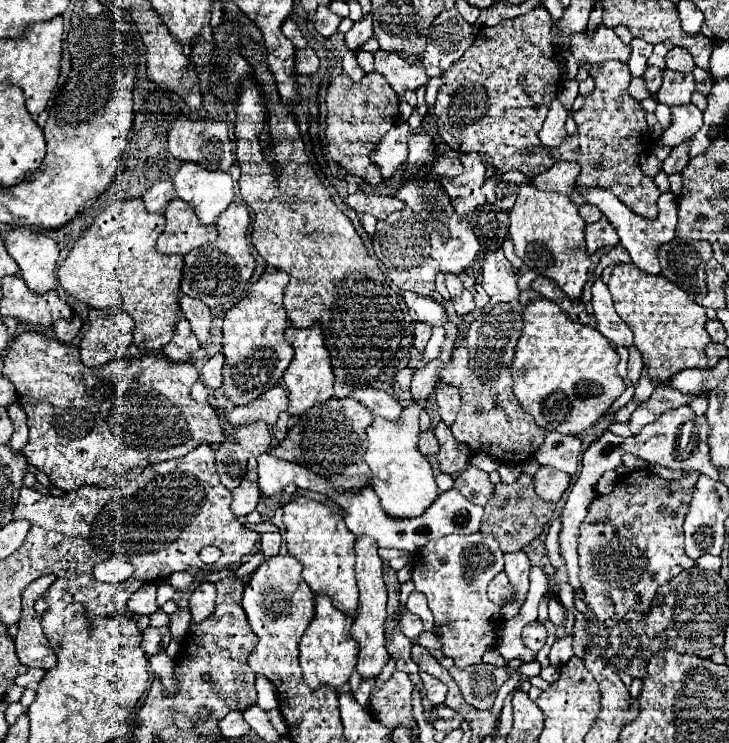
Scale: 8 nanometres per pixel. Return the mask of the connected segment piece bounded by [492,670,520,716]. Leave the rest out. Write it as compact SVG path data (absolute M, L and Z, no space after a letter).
M511 670L509 679L502 684L502 688L500 688L500 692L498 692L498 698L496 698L496 704L494 704L494 708L492 708L492 712L494 712L496 716L500 716L506 696L518 686L519 680L520 676L518 676L518 672Z

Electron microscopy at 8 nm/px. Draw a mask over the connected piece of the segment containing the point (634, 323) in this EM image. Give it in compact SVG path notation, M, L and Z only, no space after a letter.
M616 264L608 282L618 316L634 332L634 344L648 366L652 380L668 382L684 368L706 368L708 358L704 348L710 342L706 332L706 310L698 306L684 290L666 280L636 268L634 264Z

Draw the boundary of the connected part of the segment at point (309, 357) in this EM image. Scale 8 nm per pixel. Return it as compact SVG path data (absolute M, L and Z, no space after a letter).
M318 324L310 326L310 328L294 328L288 326L284 332L286 340L292 344L294 348L294 360L290 362L290 366L284 372L284 384L288 390L288 414L298 416L304 414L308 408L312 408L318 402L326 402L332 398L332 382L334 382L334 372L332 372L332 360L330 354L326 352L326 344L324 344L324 336Z

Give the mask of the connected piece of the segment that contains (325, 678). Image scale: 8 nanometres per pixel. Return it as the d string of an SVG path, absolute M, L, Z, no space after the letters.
M316 596L314 604L314 618L300 640L300 666L304 670L304 682L310 688L318 688L322 684L338 688L348 682L358 658L358 642L350 636L354 614L340 612L334 608L332 600L324 596Z

